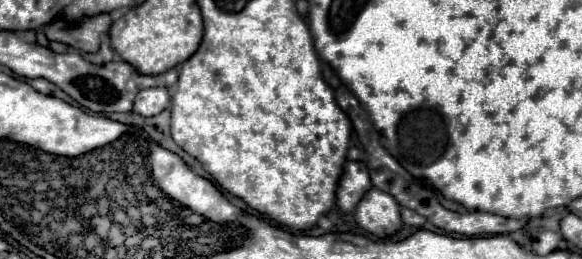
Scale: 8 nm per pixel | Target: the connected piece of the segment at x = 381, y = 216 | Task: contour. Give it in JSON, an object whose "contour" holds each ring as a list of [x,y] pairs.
{"contour":[[[373,187],[357,205],[355,221],[359,223],[359,227],[381,239],[391,237],[403,229],[401,205],[389,193]]]}

